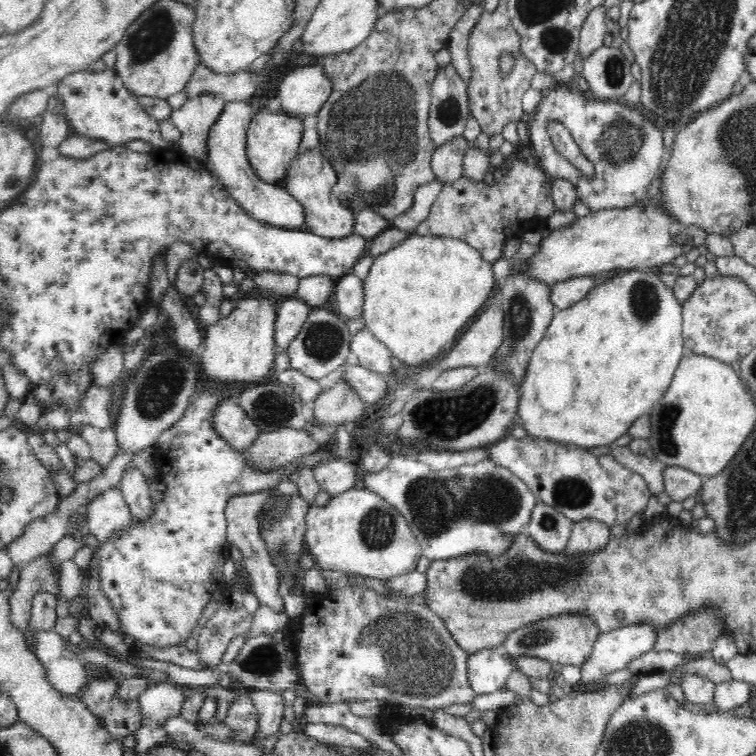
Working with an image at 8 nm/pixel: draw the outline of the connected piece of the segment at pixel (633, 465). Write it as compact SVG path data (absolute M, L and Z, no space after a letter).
M610 445L610 455L616 457L626 468L632 469L636 473L640 473L643 479L647 482L651 494L660 494L664 492L664 477L662 472L666 465L658 460L647 457L647 454L636 454L629 446L614 446Z

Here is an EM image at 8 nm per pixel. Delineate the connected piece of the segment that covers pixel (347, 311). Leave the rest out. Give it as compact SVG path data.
M353 272L336 279L335 291L337 310L345 319L361 317L363 305L363 280Z

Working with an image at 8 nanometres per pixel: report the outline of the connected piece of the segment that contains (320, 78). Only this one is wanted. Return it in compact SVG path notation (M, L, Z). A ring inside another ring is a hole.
M301 64L284 76L277 91L282 105L280 110L303 120L307 116L318 114L333 90L324 70L320 64Z

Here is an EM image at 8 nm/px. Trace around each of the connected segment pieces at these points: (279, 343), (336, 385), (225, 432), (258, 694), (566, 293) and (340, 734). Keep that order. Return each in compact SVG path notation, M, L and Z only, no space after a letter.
M284 297L282 304L278 306L275 320L274 338L278 350L287 352L302 330L311 309L312 307L299 297Z
M339 378L315 400L314 419L326 428L343 425L344 422L355 422L364 414L366 405L354 388L346 380Z
M220 400L212 410L212 427L232 447L242 451L261 434L256 423L235 400Z
M247 690L258 713L258 728L252 743L262 745L262 740L270 734L279 735L280 721L284 714L284 698L270 690Z
M593 276L570 277L551 286L550 301L558 311L570 308L574 303L588 296L588 292L594 286L596 280Z
M303 722L299 730L302 730L304 735L320 745L352 746L352 748L363 751L371 745L371 742L366 740L365 736L350 732L348 728L342 725Z

